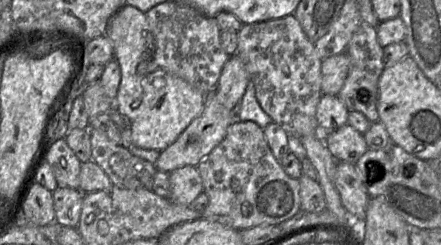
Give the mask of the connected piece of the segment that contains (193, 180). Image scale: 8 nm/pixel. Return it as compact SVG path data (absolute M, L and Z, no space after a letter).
M185 165L169 174L170 199L181 205L190 205L203 192L203 182L196 166Z

